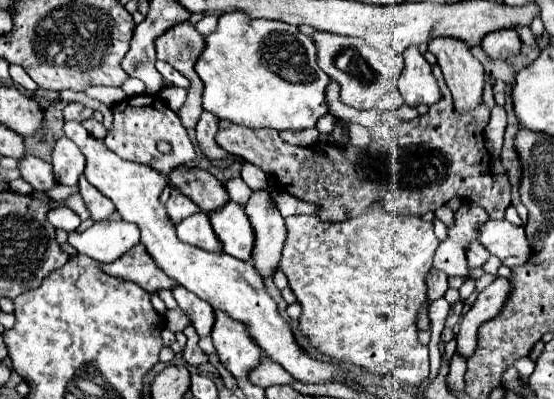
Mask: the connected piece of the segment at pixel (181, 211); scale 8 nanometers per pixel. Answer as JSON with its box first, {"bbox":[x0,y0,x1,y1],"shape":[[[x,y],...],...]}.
{"bbox":[165,188,199,224],"shape":[[[171,188],[171,196],[169,196],[165,208],[167,208],[169,218],[171,218],[175,224],[181,222],[181,220],[187,218],[187,216],[199,212],[199,206],[197,206],[195,202],[191,202],[185,194],[181,194],[177,188]]]}

